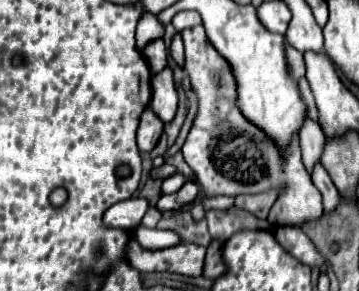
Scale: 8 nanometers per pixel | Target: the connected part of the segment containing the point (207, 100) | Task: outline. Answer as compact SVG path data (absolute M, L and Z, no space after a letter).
M196 25L192 29L182 31L180 35L184 39L184 49L186 49L186 73L190 75L192 91L198 97L198 113L194 117L194 123L190 127L190 133L188 133L186 143L182 147L182 153L184 153L186 163L190 165L190 169L198 177L198 183L200 183L200 195L198 197L200 197L200 201L204 197L208 197L208 193L236 197L240 193L260 193L260 191L270 191L270 189L278 191L278 199L276 199L274 208L271 208L269 212L268 221L252 217L250 213L244 213L242 209L230 209L226 213L214 211L214 209L206 211L208 231L210 231L212 239L226 241L240 229L272 229L270 224L288 225L288 223L292 223L292 225L300 225L302 221L320 217L322 215L322 195L320 195L320 191L316 191L316 187L310 179L310 173L302 163L298 135L292 135L290 143L282 149L278 143L268 139L268 135L264 131L260 131L260 127L256 127L254 123L248 123L244 119L244 115L240 115L240 109L236 107L236 79L232 75L232 65L206 39L204 27Z

